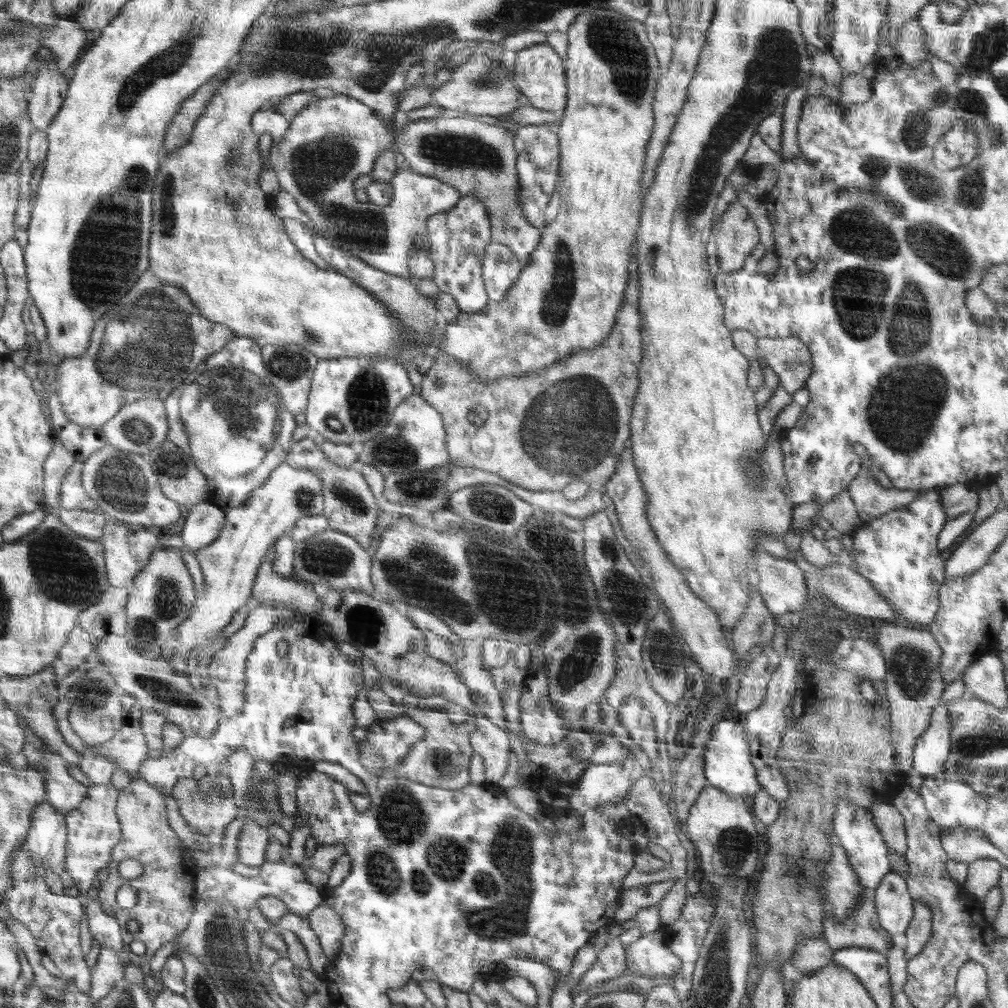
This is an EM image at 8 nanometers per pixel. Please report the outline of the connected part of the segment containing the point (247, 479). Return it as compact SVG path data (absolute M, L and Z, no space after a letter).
M242 336L232 339L222 351L201 362L181 386L168 394L164 404L170 421L167 441L179 446L196 460L196 464L200 464L200 468L204 468L204 475L208 476L210 484L208 491L212 492L212 503L223 511L227 507L240 506L252 491L266 482L276 467L285 462L294 443L292 433L300 421L285 409L277 388L272 386L264 368L260 345L253 338Z

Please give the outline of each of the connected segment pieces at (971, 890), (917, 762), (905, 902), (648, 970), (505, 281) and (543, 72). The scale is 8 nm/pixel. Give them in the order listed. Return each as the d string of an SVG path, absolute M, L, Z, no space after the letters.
M981 858L968 865L963 891L976 900L986 899L988 892L999 885L1003 866L993 858Z
M944 704L933 708L928 728L916 741L912 769L924 776L944 772L950 754L950 717Z
M891 871L884 876L880 885L876 888L876 891L871 893L871 897L875 902L876 914L880 926L891 935L894 933L905 933L910 926L912 917L914 916L914 901L907 890L905 877L900 873Z
M660 930L642 934L628 945L626 954L627 968L648 978L674 978L682 967L680 957L668 948L666 937Z
M490 243L483 258L483 282L490 302L504 302L523 267L508 245Z
M536 44L535 47L523 48L516 52L516 64L512 67L512 78L518 84L519 91L538 109L549 110L557 115L565 109L568 100L567 73L564 61L550 48L548 44Z

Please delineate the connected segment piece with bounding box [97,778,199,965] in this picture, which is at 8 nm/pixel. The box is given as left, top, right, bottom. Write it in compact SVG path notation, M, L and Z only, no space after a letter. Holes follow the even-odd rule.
M132 779L131 784L119 790L116 814L122 826L122 838L113 848L111 862L107 864L108 878L101 881L98 901L107 903L114 911L114 918L119 922L125 952L130 962L137 965L148 962L154 952L178 937L190 923L194 908L194 878L198 867L190 860L187 846L169 826L167 818L166 794L160 793L142 779ZM134 859L142 864L144 871L136 879L124 879L118 872L122 860ZM122 886L130 886L136 892L138 902L133 908L121 908L116 895ZM128 920L138 920L142 924L138 933L130 933L126 928ZM132 940L140 940L146 946L144 955L136 955L129 949Z

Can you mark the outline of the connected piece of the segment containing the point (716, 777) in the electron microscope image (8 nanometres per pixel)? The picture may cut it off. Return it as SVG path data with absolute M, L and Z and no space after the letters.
M726 716L714 725L710 740L706 743L706 751L704 751L704 776L711 788L744 797L756 795L760 791L758 780L756 780L756 770L752 768L752 762L750 762L748 746L745 728L740 717Z

